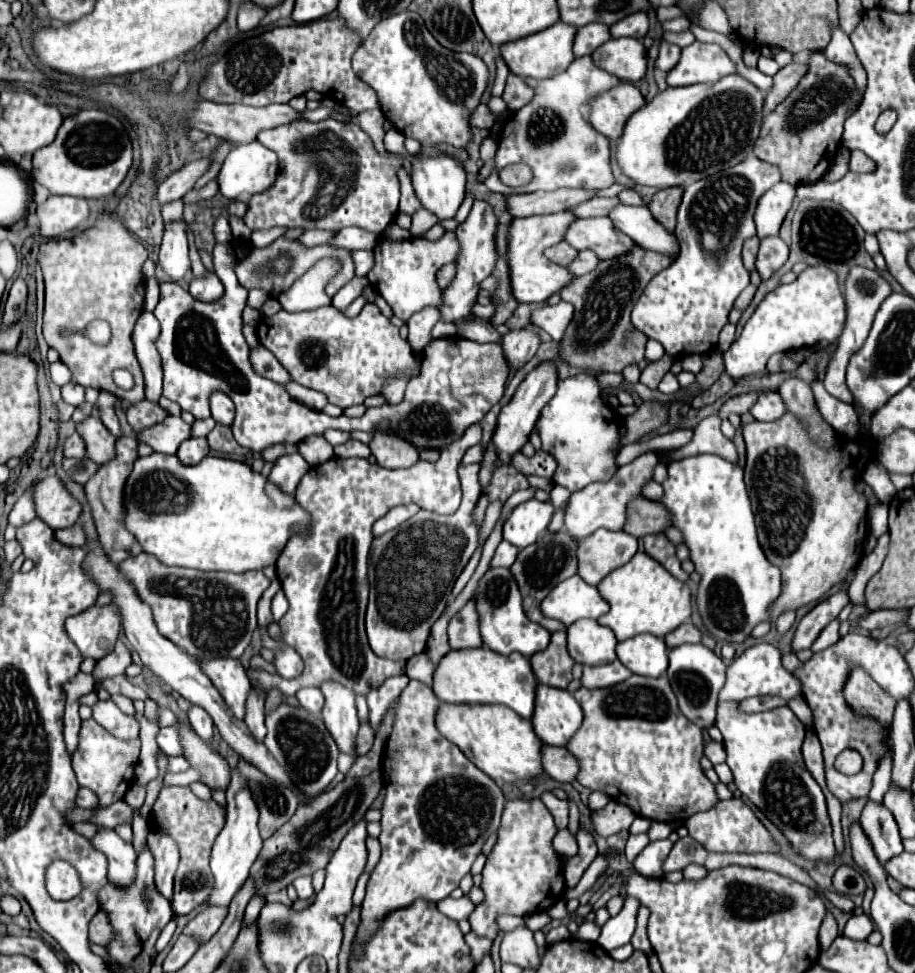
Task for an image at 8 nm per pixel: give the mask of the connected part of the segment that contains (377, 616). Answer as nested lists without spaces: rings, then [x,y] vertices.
[[[459,464],[459,478],[461,478],[461,488],[463,488],[463,502],[457,510],[457,514],[451,516],[437,516],[431,512],[417,512],[413,518],[407,522],[399,524],[395,530],[381,534],[379,538],[373,538],[371,552],[369,552],[369,582],[371,582],[371,596],[369,596],[369,606],[367,606],[367,636],[371,650],[377,656],[387,656],[387,658],[411,658],[419,652],[425,650],[427,640],[431,636],[431,626],[437,622],[441,616],[447,598],[453,590],[453,584],[465,564],[469,562],[471,554],[477,548],[477,526],[471,518],[471,512],[481,496],[481,484],[477,480],[479,464]]]

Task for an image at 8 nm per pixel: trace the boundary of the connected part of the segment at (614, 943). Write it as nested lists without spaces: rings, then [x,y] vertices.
[[[625,898],[623,910],[617,916],[613,916],[601,930],[601,936],[597,942],[603,946],[603,950],[609,952],[613,948],[619,948],[619,946],[631,942],[639,906],[641,906],[641,902],[637,898]]]

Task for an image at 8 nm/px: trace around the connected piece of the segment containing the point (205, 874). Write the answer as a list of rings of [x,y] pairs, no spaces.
[[[168,786],[160,790],[157,802],[153,804],[151,826],[153,824],[157,824],[157,828],[163,830],[165,834],[171,834],[171,838],[175,838],[179,846],[181,860],[179,860],[179,870],[175,874],[173,912],[189,914],[207,900],[207,890],[211,890],[209,856],[213,842],[225,824],[225,808],[219,806],[215,800],[197,798],[189,790],[189,786]]]

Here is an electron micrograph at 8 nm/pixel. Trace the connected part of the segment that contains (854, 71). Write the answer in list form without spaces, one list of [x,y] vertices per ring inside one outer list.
[[[837,26],[833,30],[833,38],[829,42],[829,46],[823,50],[823,54],[835,62],[835,64],[841,64],[849,70],[851,78],[855,80],[855,86],[857,86],[857,92],[863,94],[865,92],[865,84],[867,84],[867,78],[865,78],[865,70],[859,62],[859,58],[855,58],[855,50],[851,46],[851,40],[849,36]]]

